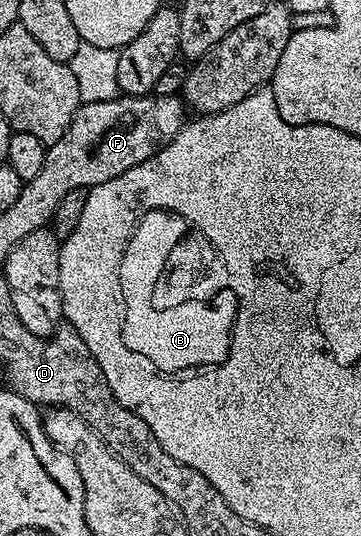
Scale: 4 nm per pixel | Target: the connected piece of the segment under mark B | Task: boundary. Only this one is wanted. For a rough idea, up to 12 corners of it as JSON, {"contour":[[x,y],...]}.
{"contour":[[143,214],[121,254],[126,347],[162,368],[220,359],[234,314],[150,310],[182,222]]}

